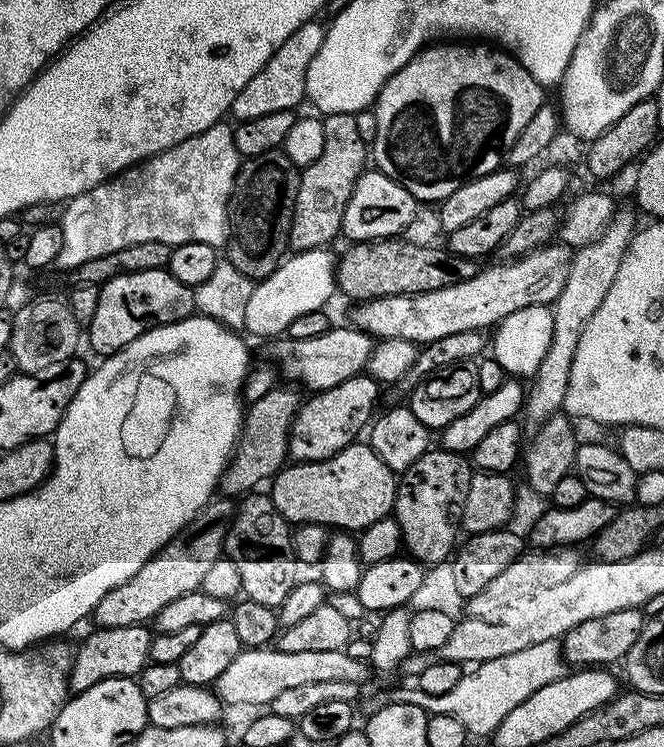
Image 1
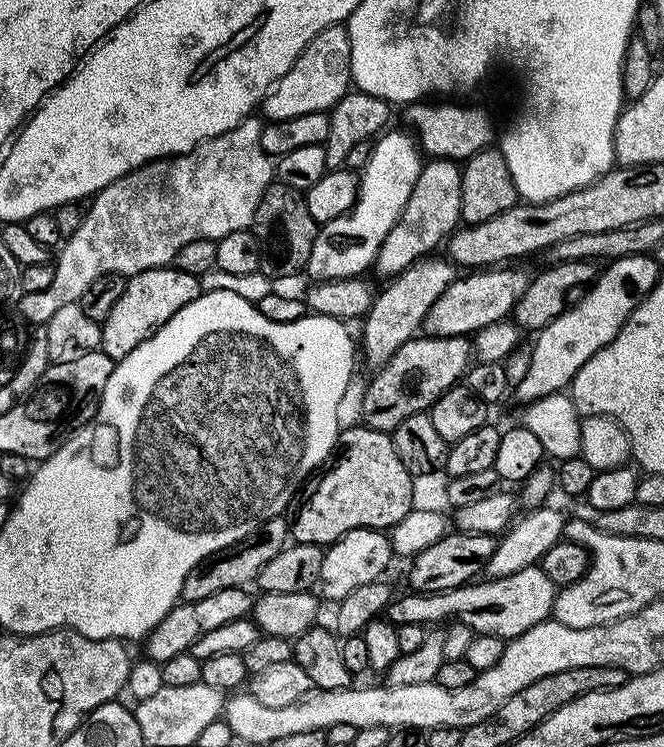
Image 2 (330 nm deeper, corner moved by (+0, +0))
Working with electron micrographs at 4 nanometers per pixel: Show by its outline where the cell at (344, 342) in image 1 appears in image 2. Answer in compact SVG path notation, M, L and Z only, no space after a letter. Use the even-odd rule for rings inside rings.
M489 266L457 275L456 280L446 286L438 302L430 306L430 314L426 314L422 325L423 335L471 337L486 326L511 317L518 298L522 298L529 283L529 273L524 273L520 266Z

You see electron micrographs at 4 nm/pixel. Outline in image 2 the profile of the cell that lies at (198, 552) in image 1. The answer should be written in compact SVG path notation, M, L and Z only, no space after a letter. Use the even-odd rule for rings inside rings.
M283 515L270 518L262 526L258 526L255 532L250 533L246 539L229 548L223 548L213 556L207 556L197 568L192 568L190 574L184 579L184 600L198 602L198 598L207 598L209 594L218 594L218 590L230 590L231 588L243 588L255 581L257 574L289 543L290 533L287 519Z

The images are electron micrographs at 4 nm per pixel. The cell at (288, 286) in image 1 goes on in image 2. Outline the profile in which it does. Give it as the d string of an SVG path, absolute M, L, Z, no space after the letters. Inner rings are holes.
M407 131L383 133L372 144L372 153L366 162L366 166L359 173L360 189L356 204L344 216L334 218L334 222L326 222L319 225L314 238L314 250L310 250L307 275L312 275L313 281L321 280L346 280L349 276L363 277L364 271L371 269L376 262L376 255L380 253L382 242L386 234L398 222L406 202L410 198L410 190L414 190L414 182L418 182L418 174L422 167L422 153L413 137Z

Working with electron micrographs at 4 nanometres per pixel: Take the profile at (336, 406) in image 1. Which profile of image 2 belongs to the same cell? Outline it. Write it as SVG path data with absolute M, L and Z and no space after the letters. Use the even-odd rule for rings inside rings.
M425 336L406 341L390 358L390 362L375 373L376 376L368 384L364 397L360 400L360 416L363 427L373 428L379 432L391 433L392 429L410 414L428 412L446 390L457 387L458 382L465 379L466 373L474 360L474 344L467 336Z

